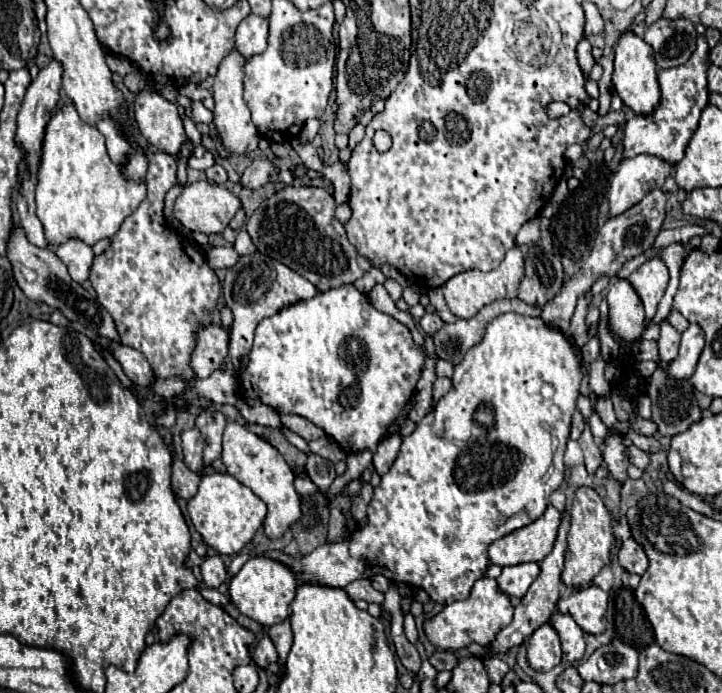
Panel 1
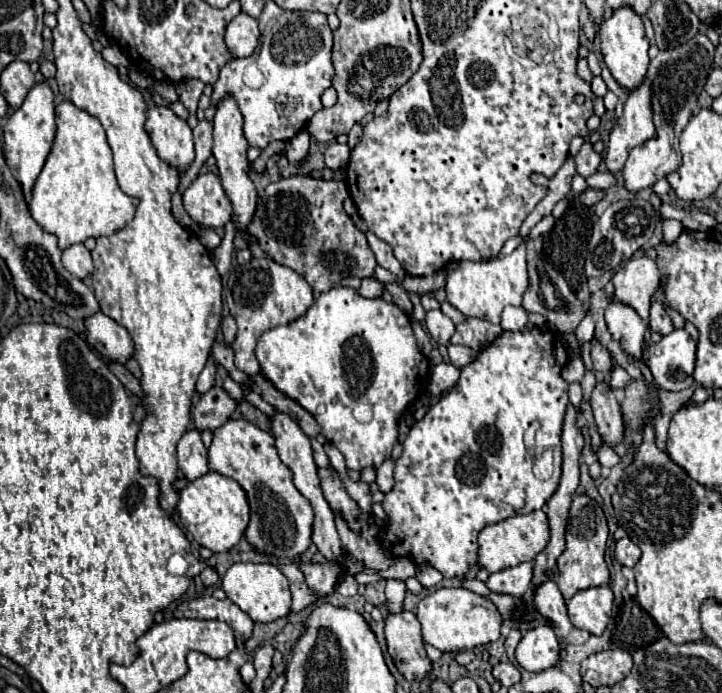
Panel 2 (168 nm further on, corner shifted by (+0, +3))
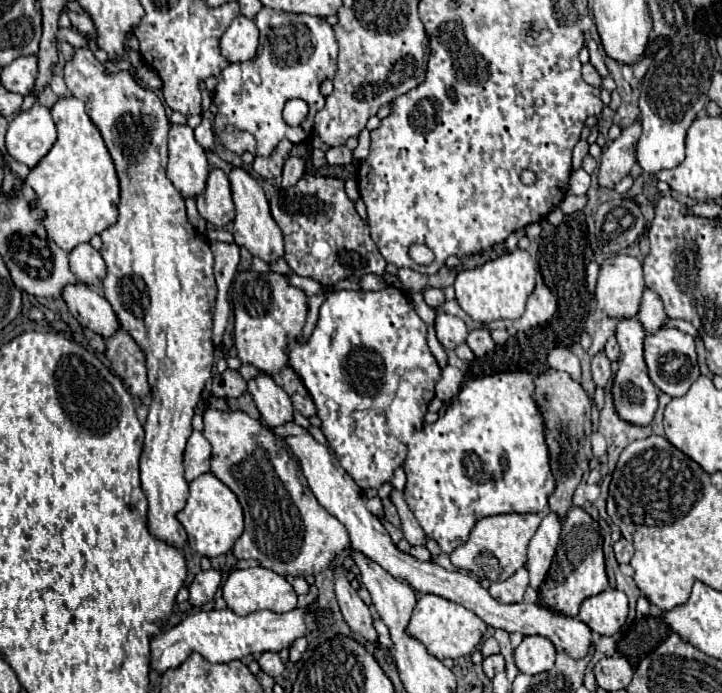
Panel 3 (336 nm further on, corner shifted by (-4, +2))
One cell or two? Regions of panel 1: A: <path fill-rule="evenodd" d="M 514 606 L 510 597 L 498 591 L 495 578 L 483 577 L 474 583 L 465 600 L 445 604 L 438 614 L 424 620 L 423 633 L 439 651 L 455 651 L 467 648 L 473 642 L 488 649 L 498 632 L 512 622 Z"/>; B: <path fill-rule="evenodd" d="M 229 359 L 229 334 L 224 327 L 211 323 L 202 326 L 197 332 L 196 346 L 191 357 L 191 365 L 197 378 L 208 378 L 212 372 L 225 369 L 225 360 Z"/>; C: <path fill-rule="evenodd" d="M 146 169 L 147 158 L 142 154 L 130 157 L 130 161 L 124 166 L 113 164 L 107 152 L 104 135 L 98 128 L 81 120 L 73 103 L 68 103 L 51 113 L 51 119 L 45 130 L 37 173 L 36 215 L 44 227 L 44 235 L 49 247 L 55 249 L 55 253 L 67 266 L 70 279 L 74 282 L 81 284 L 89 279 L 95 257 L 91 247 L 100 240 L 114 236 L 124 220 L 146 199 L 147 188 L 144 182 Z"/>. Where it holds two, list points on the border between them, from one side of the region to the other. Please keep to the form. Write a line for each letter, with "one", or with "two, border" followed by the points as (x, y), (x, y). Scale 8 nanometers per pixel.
A: one
B: one
C: two, border (91, 246), (81, 239), (72, 238), (54, 248)

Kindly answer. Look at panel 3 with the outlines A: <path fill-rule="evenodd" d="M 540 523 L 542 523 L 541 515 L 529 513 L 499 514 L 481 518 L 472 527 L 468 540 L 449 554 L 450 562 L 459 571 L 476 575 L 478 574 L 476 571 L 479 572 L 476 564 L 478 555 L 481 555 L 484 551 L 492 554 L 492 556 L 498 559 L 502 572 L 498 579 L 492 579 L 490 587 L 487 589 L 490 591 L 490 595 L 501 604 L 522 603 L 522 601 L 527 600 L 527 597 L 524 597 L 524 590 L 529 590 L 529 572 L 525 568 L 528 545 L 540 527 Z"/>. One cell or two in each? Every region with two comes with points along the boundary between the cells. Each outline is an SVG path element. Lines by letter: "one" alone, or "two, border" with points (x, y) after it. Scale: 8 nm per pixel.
A: two, border (524, 567), (519, 567), (504, 579), (497, 579)

